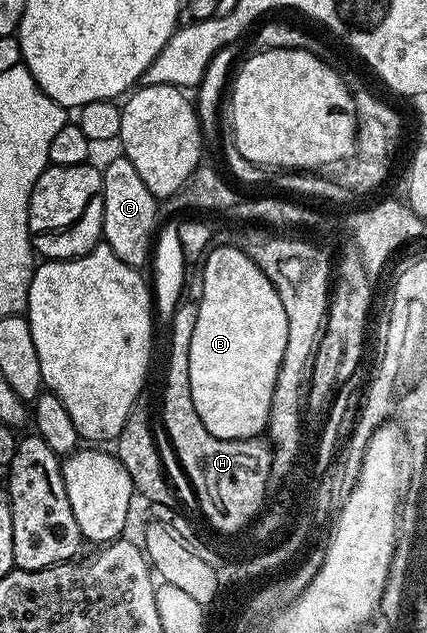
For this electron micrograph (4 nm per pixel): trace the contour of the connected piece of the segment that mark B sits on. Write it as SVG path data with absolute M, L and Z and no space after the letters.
M240 245L216 246L205 255L206 263L202 262L200 266L206 286L201 287L199 315L196 316L191 347L188 348L188 380L192 388L192 404L196 404L196 412L200 412L200 420L204 428L212 432L212 436L220 440L256 438L267 429L267 419L263 415L261 418L253 414L250 411L254 406L253 400L242 398L238 390L273 390L280 364L284 360L284 348L288 344L288 315L284 312L284 304L280 304L280 296L272 280L264 276L262 269Z

